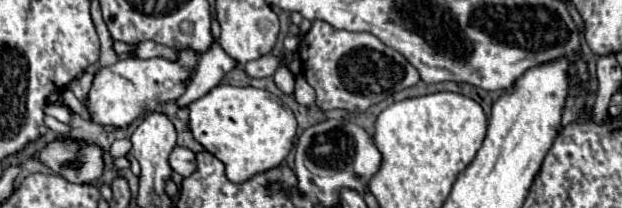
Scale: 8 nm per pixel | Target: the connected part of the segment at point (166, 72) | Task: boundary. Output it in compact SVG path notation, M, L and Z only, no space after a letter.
M193 50L179 52L177 62L167 62L165 58L117 60L113 66L97 70L91 90L83 102L85 110L89 112L93 124L125 128L147 110L157 110L163 106L163 102L177 100L185 92L195 68L197 68L197 54Z

